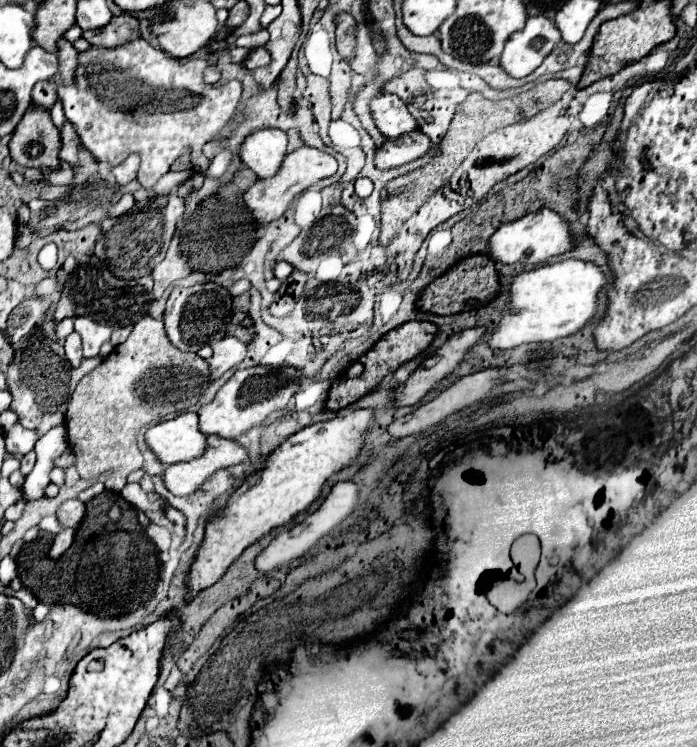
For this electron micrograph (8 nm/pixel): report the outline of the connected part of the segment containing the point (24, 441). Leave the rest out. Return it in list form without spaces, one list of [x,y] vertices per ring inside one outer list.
[[[14,424],[4,434],[4,438],[6,438],[6,450],[8,450],[8,454],[12,454],[12,456],[24,456],[24,454],[34,450],[38,434],[32,432],[32,430],[22,428],[20,424]]]

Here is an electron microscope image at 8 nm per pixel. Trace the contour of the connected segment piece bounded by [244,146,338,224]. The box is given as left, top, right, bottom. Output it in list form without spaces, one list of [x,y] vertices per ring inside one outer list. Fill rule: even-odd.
[[[302,146],[294,152],[290,152],[284,162],[280,172],[274,178],[266,178],[266,180],[258,180],[246,194],[244,194],[244,202],[246,206],[252,210],[252,216],[258,224],[266,224],[272,222],[280,216],[284,216],[284,212],[290,208],[290,204],[294,202],[294,198],[298,194],[302,194],[306,188],[310,188],[312,184],[332,176],[336,172],[336,158],[332,154],[326,154],[318,148],[312,146]]]

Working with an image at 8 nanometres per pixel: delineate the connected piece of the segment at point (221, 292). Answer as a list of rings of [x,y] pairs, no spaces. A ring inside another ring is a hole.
[[[214,282],[194,284],[190,288],[174,288],[164,310],[164,326],[170,342],[180,350],[198,352],[202,346],[222,340],[226,326],[232,320],[232,300],[234,298],[230,292]]]

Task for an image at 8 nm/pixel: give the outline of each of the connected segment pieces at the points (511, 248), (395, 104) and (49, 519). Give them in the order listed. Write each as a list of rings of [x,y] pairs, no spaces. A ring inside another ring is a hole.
[[[540,208],[514,222],[500,226],[494,232],[494,236],[490,238],[490,256],[496,262],[504,262],[504,264],[516,264],[516,262],[542,264],[542,262],[548,262],[550,258],[570,252],[574,246],[576,246],[576,242],[574,242],[574,234],[570,230],[570,222],[556,210]]]
[[[380,94],[372,100],[372,116],[378,130],[388,136],[404,136],[404,132],[418,130],[416,118],[408,112],[406,104],[394,94]]]
[[[46,516],[40,524],[38,524],[43,531],[50,532],[50,534],[60,534],[64,530],[64,526],[60,524],[60,520],[56,516]]]

